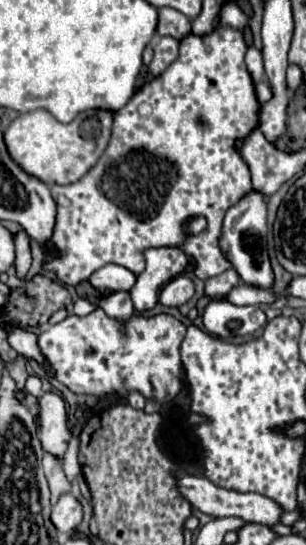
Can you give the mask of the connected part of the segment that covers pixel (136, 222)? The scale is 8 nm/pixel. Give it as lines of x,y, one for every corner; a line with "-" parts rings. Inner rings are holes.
217,27
209,35
189,33
187,37
181,39
179,57
159,77
145,83
129,99
129,103
115,113
115,123
113,123
113,135
111,135
111,141
109,141
109,149
105,149
101,159
97,161
97,165
83,179
79,179
75,183
51,185
51,193
53,193
53,199
57,203
57,221
55,221
55,229
53,229
51,239
45,243
45,259
43,259
43,269
45,271
53,271
59,277
61,283
71,285
71,287
75,287
81,281
87,281
93,271
97,271
99,267
103,267
107,263
121,265
121,267
129,269
131,273
139,275
143,271
143,251
149,249
149,247
161,247
161,245
177,245
177,247
185,249
185,253
191,255
197,261
197,277
203,279
203,281
207,281
209,277
215,277
215,275
219,275
219,273
223,273
231,267
229,261
225,261
225,257
221,257
221,249
217,249
217,237
221,235
221,217
225,215
225,209
229,209
229,205
235,205
251,189
249,167
245,165
245,161
241,161
241,155
233,149
233,141
249,135
259,125
259,101
255,97
253,81
251,81
249,71
247,71
245,61
243,61
245,53
247,53
247,45
243,41
243,35
241,35
241,31
237,31
233,27
-
195,215
207,217
207,221
209,221
207,223
207,235
189,237
185,233
183,223
189,217
195,217

